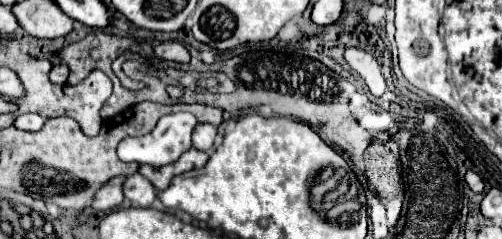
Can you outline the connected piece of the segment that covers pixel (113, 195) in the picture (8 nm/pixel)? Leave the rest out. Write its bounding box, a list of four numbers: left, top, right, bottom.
[92,177,126,211]

